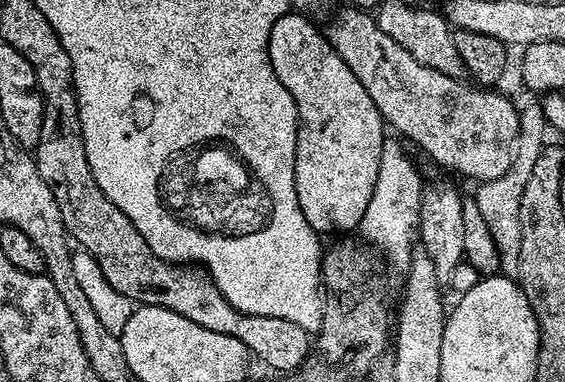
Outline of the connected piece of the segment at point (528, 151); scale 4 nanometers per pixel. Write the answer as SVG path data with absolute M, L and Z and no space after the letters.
M534 103L520 110L519 131L513 154L511 167L494 181L483 181L476 186L475 200L483 215L484 222L494 240L500 261L500 272L505 275L516 274L519 267L519 243L523 239L523 231L519 231L519 207L523 199L523 187L527 187L527 179L531 176L531 167L535 167L535 159L539 159L542 149L547 144L547 126L540 104Z

